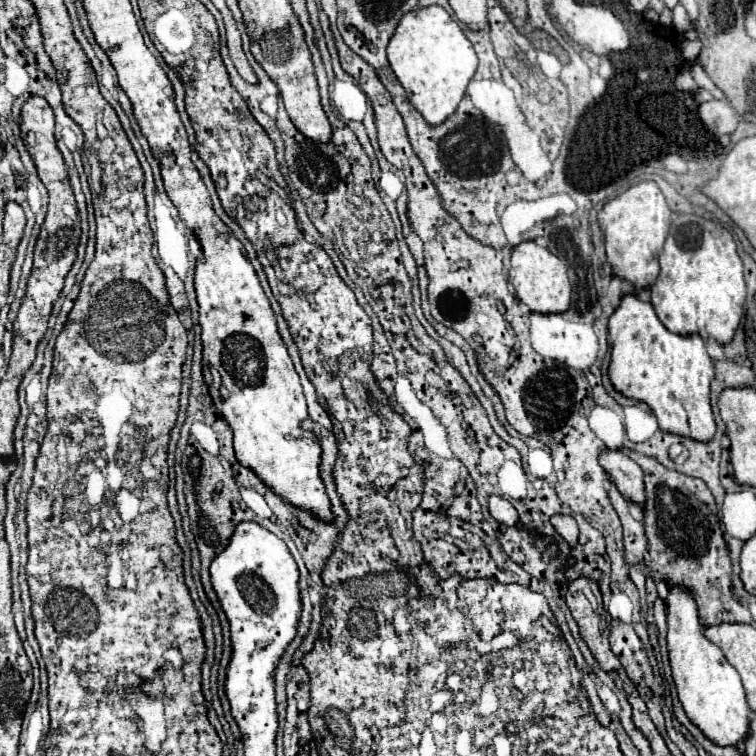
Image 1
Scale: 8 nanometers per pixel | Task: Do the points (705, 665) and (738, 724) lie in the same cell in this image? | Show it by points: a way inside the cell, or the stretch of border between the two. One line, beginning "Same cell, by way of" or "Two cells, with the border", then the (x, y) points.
Same cell, by way of (730, 723)

